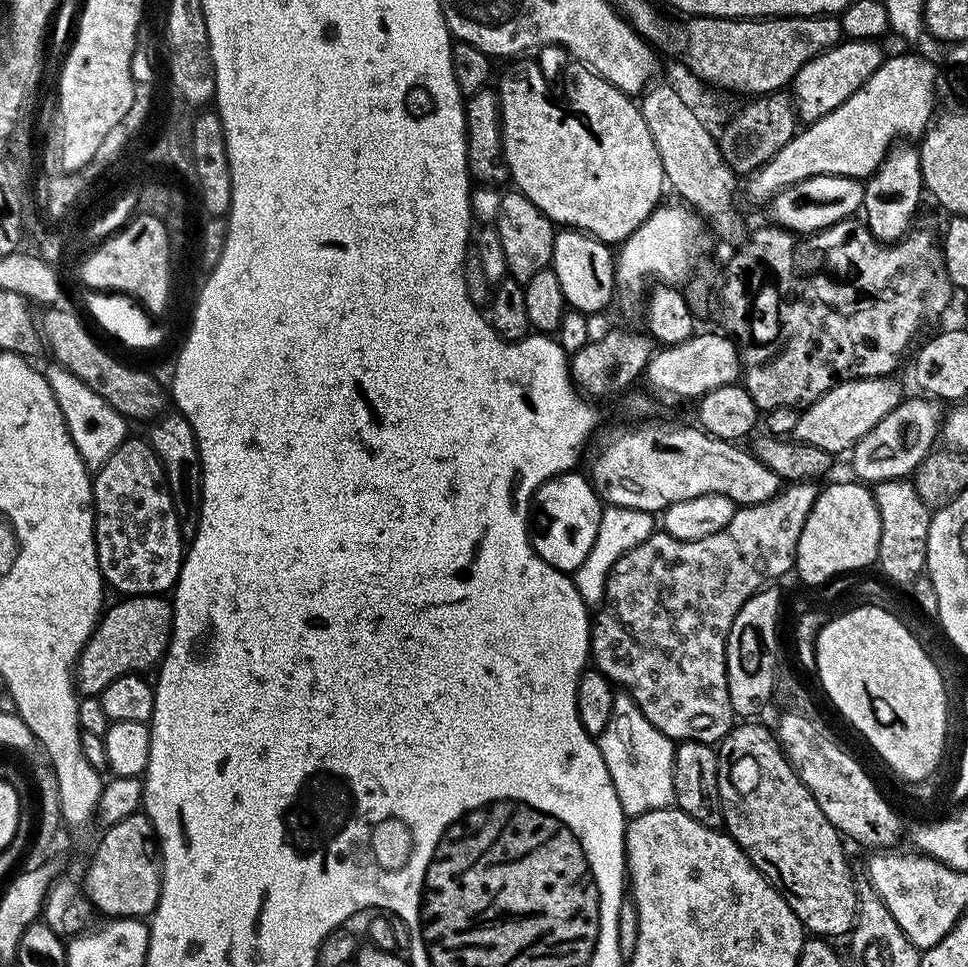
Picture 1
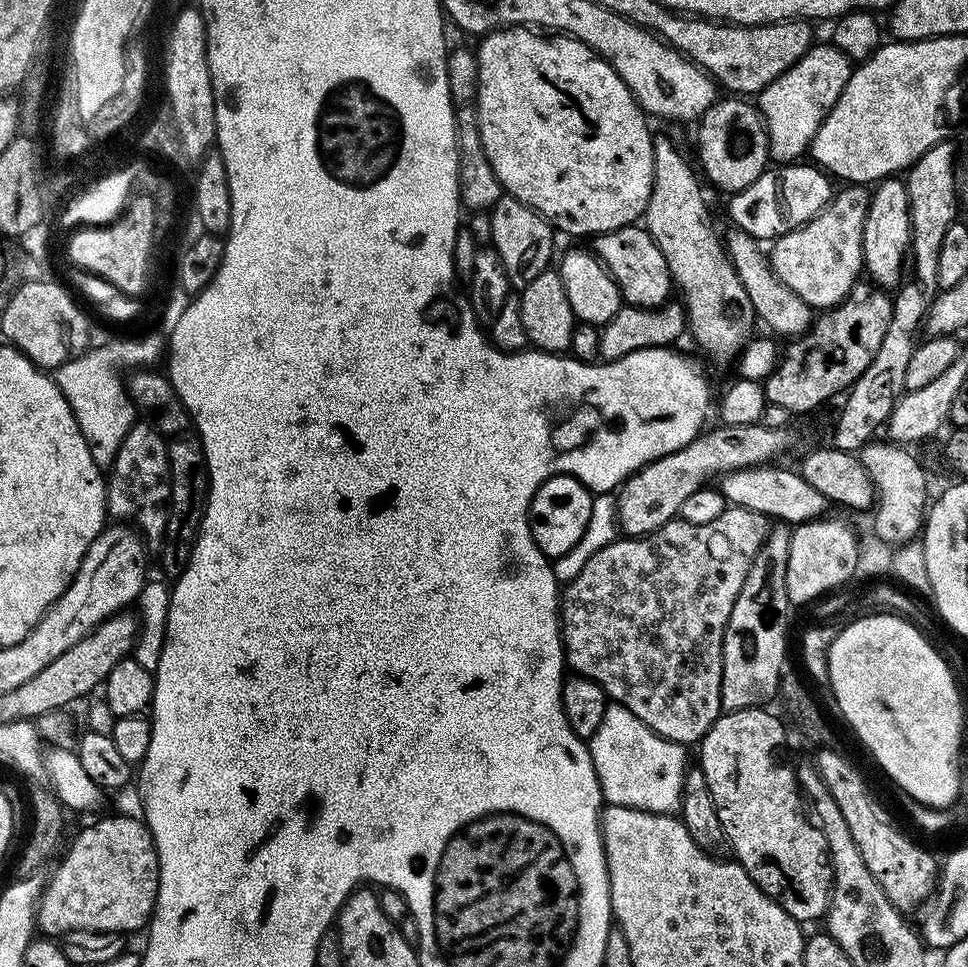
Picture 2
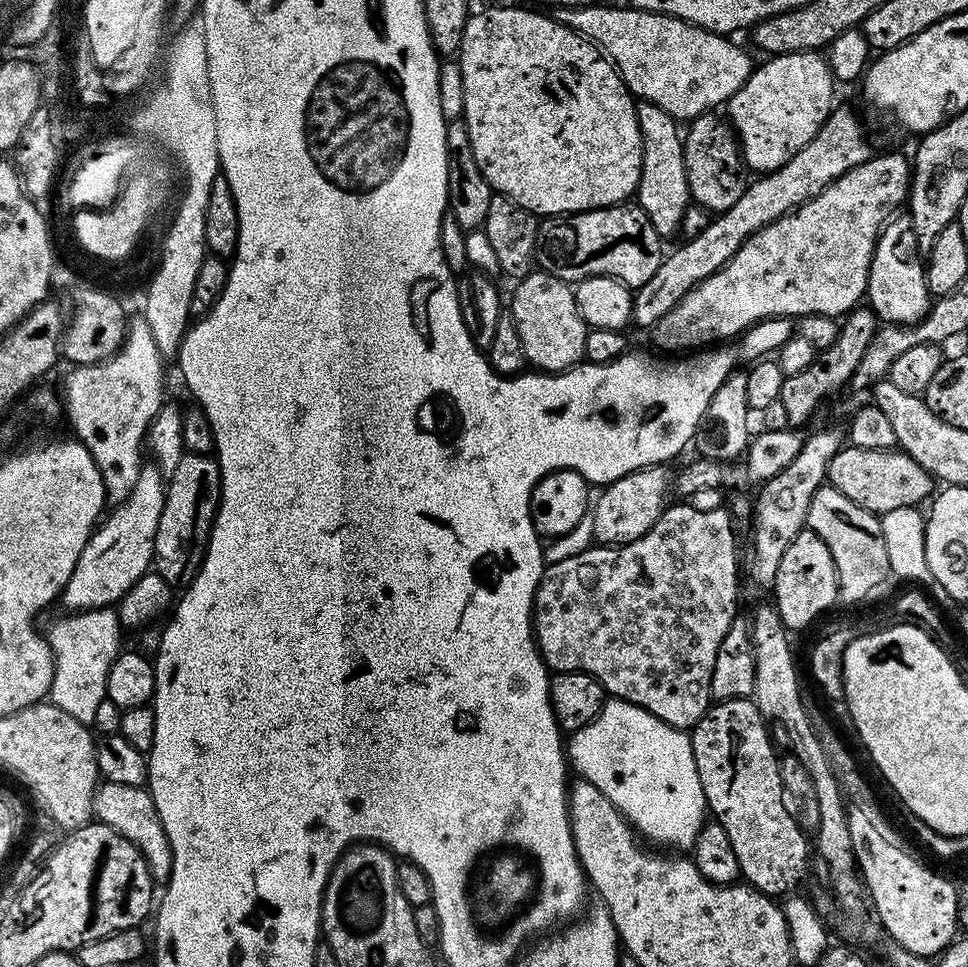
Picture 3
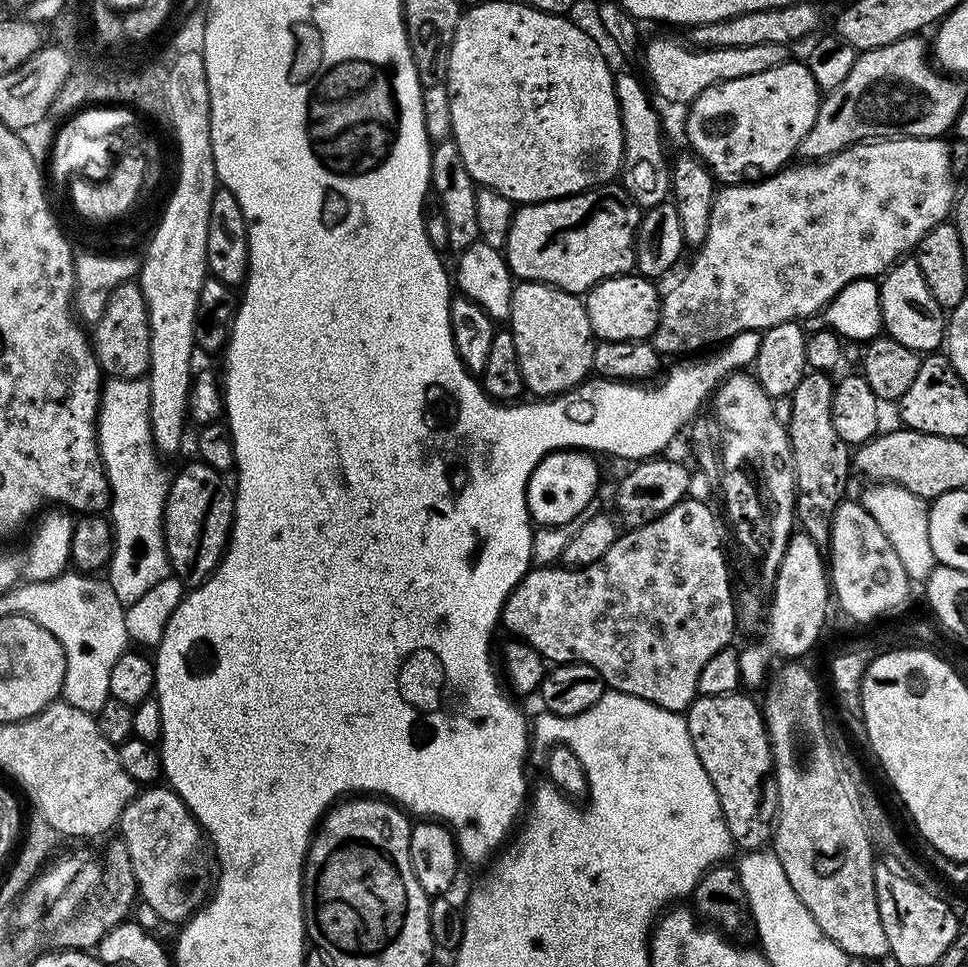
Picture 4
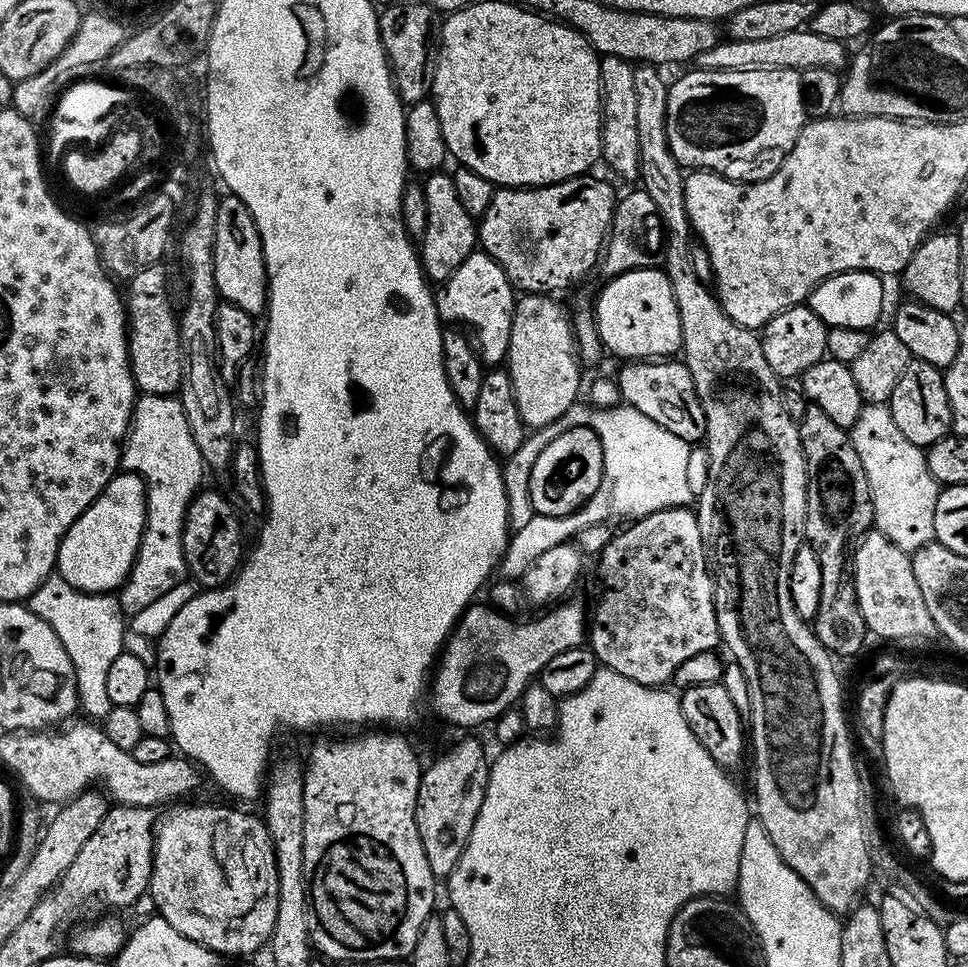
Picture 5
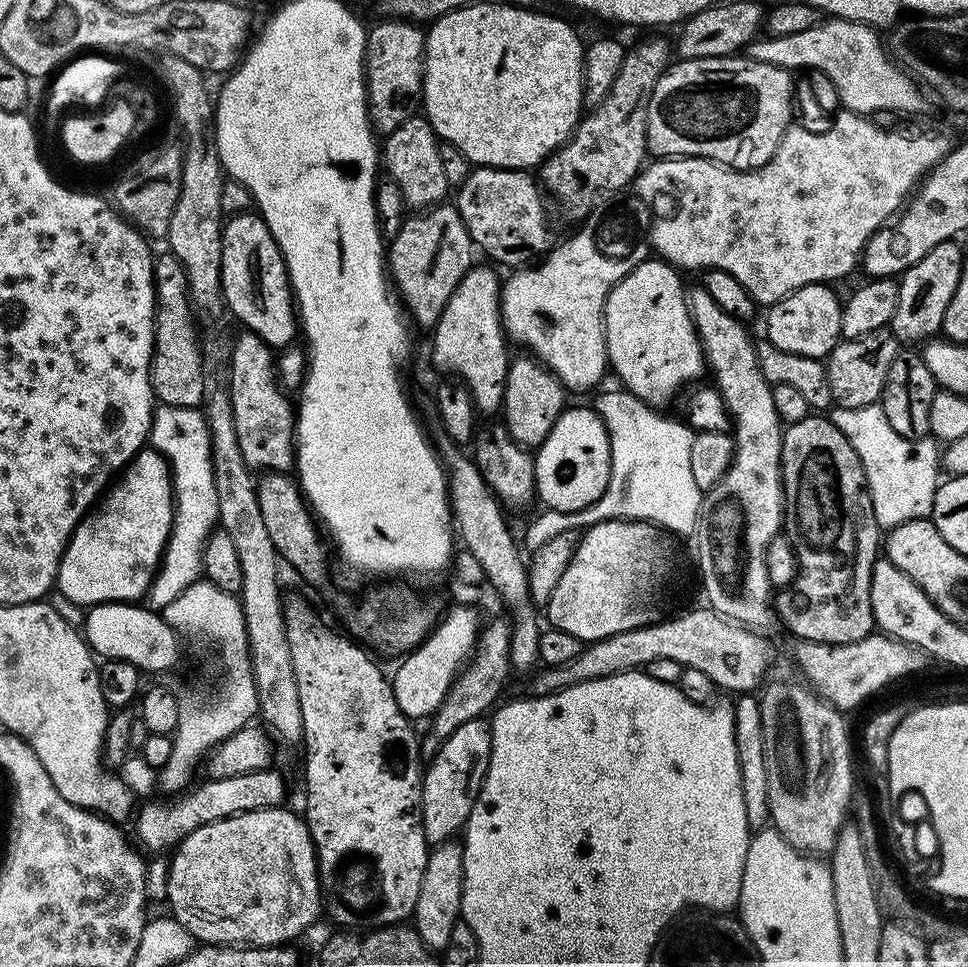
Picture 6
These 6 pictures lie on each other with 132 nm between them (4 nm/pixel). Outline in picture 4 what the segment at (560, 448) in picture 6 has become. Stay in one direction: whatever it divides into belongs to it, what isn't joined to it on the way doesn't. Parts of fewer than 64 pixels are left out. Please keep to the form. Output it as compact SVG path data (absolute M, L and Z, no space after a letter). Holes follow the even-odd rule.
M565 450L549 452L542 462L538 462L528 479L528 515L537 525L568 526L573 523L571 520L575 516L583 517L589 511L588 503L595 498L596 487L600 484L600 468L592 460L595 459L583 450Z

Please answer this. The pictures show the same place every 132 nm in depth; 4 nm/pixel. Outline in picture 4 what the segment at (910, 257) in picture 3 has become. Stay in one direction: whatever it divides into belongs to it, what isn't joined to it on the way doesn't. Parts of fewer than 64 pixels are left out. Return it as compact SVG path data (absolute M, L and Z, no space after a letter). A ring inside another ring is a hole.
M915 259L897 260L884 273L879 287L883 331L902 342L902 346L910 346L910 350L921 354L935 353L944 343L946 312L934 302L934 294L930 294L930 286L926 286L926 278L922 278L922 270Z

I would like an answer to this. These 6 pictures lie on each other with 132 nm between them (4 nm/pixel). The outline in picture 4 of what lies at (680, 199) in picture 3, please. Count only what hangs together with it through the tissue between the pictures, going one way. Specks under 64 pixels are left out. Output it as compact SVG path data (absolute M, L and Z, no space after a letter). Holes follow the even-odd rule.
M617 71L614 76L614 94L618 98L624 135L624 163L620 165L622 186L641 209L648 210L669 199L672 178L670 156L664 153L664 132L660 129L660 116L652 105L653 97L645 81L641 77L640 80L632 72Z

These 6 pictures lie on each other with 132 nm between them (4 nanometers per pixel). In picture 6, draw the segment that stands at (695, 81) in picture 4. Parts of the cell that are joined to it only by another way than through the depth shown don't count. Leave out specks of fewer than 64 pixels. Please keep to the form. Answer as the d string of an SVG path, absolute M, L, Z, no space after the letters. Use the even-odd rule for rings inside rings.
M824 18L821 19L819 24L810 26L810 30L802 30L799 34L757 38L748 45L746 52L751 59L758 62L766 62L770 66L778 66L779 68L787 68L789 70L804 68L803 70L826 74L826 78L830 78L830 82L834 82L834 90L838 90L838 98L841 105L849 112L876 114L872 112L922 111L925 93L922 91L921 85L913 80L907 71L889 55L885 45L882 43L882 36L881 40L880 36L881 33L870 24L859 24L853 20Z

